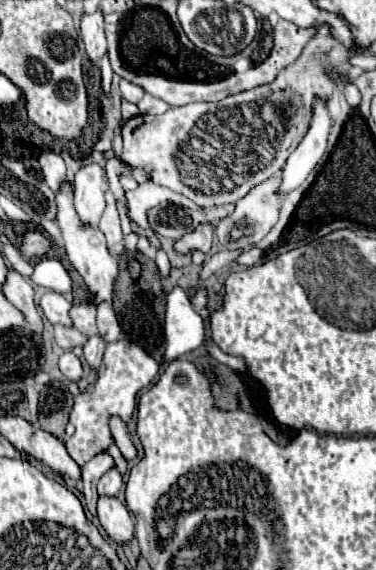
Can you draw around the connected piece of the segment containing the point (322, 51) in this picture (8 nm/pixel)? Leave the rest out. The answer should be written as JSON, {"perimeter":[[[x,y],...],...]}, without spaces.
{"perimeter":[[[318,29],[316,37],[306,45],[300,59],[294,61],[294,65],[290,65],[272,83],[234,93],[216,103],[190,103],[174,107],[162,115],[136,115],[128,119],[122,125],[122,161],[134,167],[142,167],[154,183],[192,199],[202,209],[212,205],[236,203],[240,197],[244,197],[244,193],[248,193],[248,189],[252,189],[252,185],[270,177],[272,173],[278,173],[284,167],[288,155],[296,149],[296,145],[308,131],[314,95],[328,99],[332,93],[334,83],[328,79],[326,71],[338,69],[342,77],[346,77],[350,69],[348,55],[348,49],[336,45],[336,41],[328,37],[328,29]]]}

